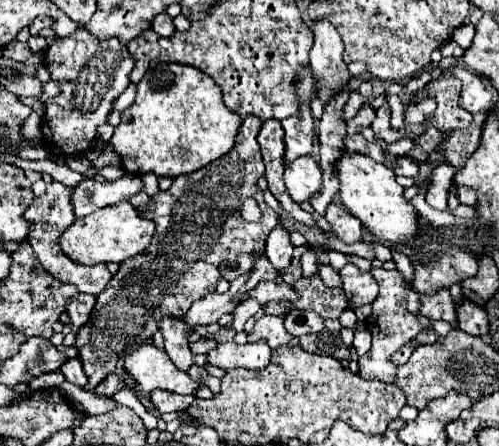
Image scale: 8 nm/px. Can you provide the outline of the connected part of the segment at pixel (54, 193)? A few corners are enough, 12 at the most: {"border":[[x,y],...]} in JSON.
{"border":[[57,180],[25,212],[43,268],[79,292],[101,294],[107,266],[65,256],[61,234],[75,222],[73,188]]}

